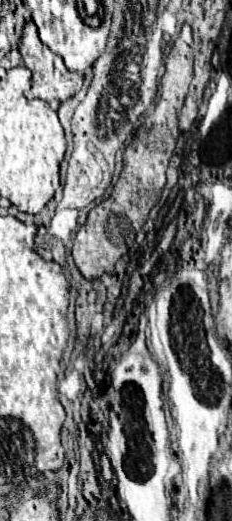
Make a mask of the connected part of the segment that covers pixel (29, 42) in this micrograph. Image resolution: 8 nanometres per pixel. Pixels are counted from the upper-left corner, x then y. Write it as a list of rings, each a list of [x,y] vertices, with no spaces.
[[[32,21],[26,23],[20,53],[24,65],[32,71],[32,95],[42,101],[64,101],[70,99],[82,87],[82,75],[66,69],[62,59],[54,55],[40,39],[38,29]]]

